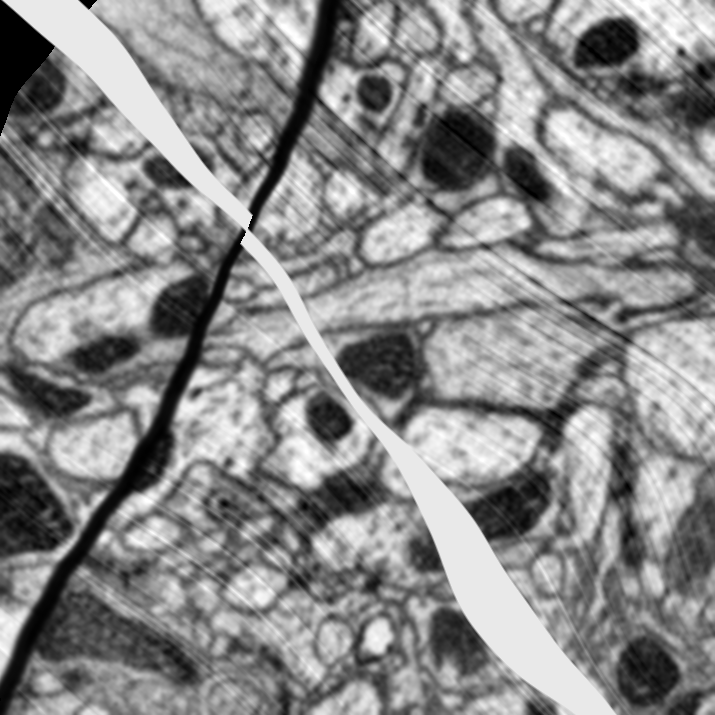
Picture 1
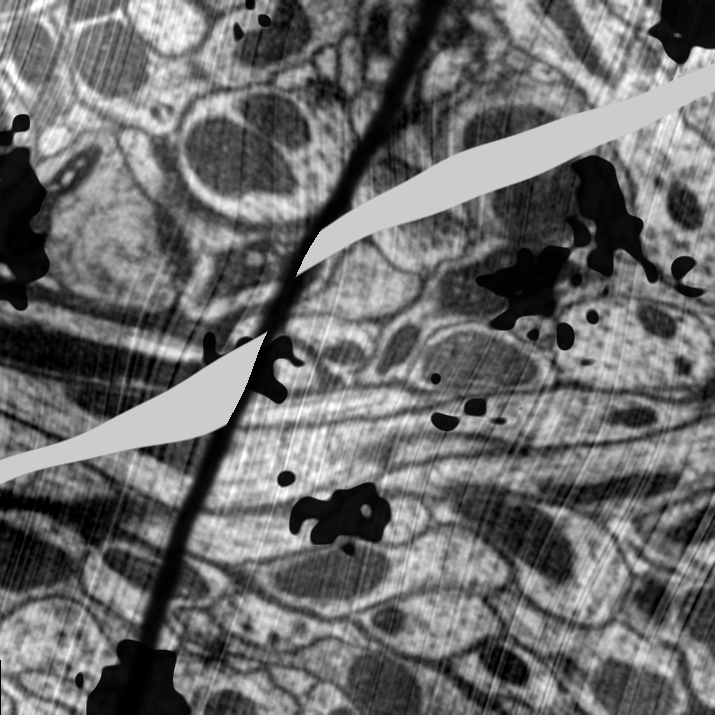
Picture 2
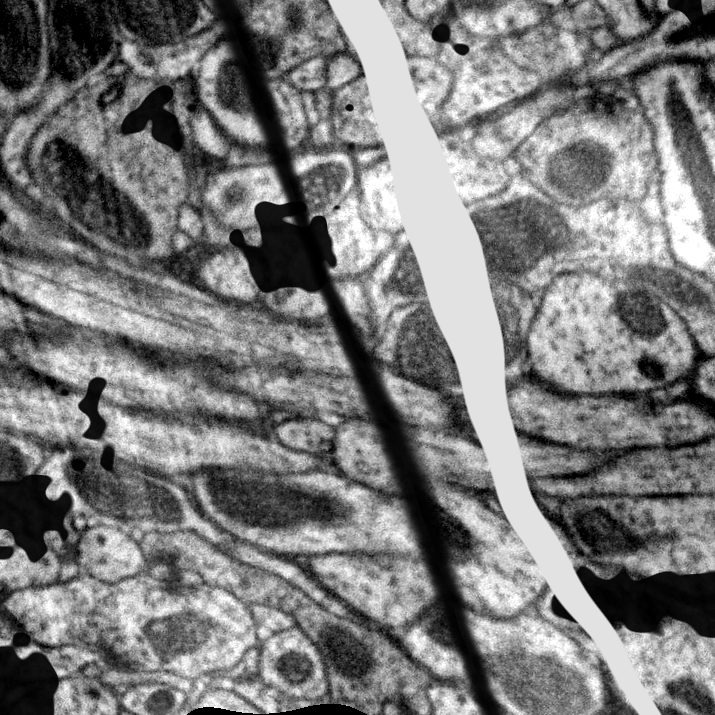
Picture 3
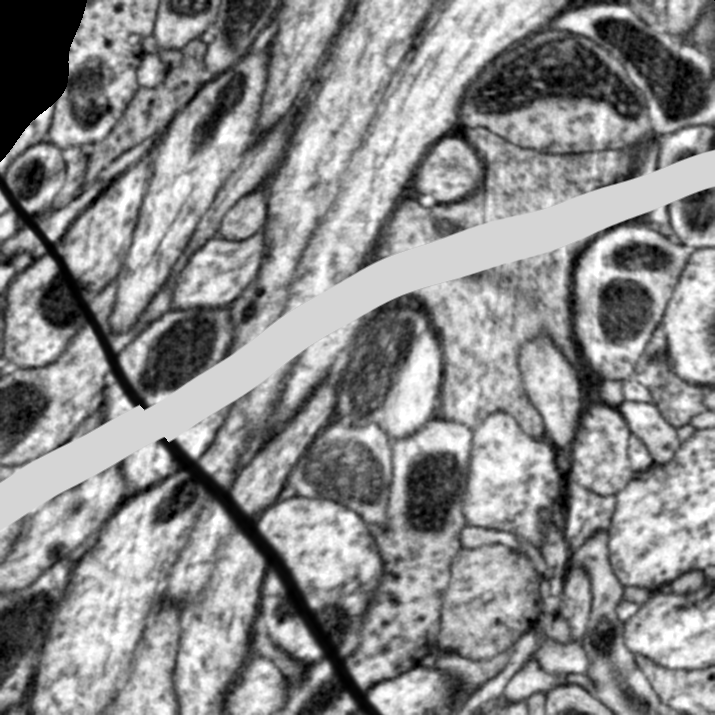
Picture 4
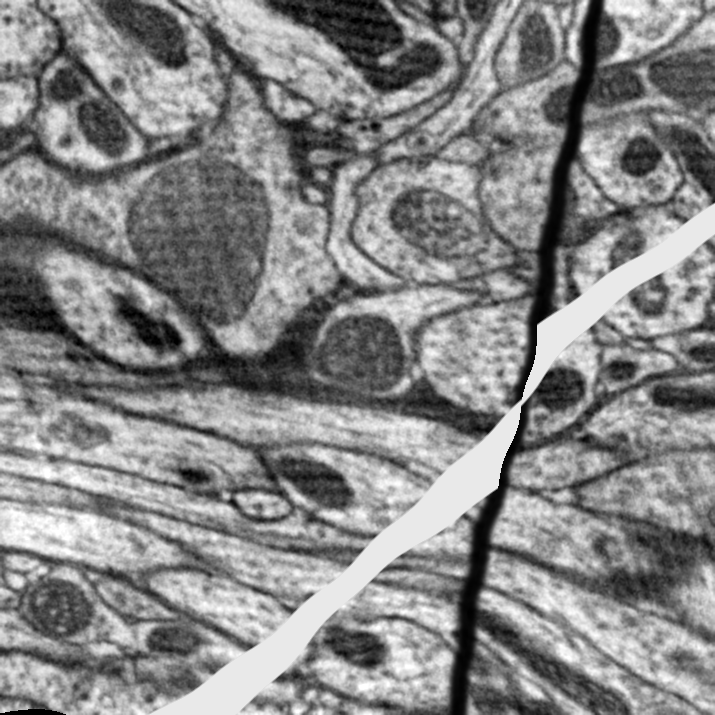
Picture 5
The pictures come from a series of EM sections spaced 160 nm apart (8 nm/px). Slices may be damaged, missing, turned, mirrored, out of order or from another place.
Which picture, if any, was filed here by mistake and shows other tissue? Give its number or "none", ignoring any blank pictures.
1

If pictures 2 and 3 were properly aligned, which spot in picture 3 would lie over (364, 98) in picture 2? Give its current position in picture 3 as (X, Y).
(355, 100)

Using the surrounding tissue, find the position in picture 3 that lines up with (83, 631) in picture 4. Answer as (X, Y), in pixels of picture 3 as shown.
(713, 551)

